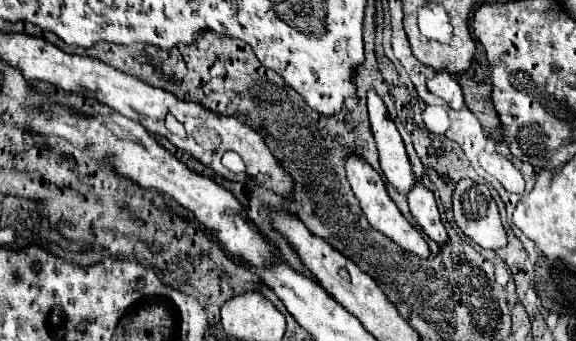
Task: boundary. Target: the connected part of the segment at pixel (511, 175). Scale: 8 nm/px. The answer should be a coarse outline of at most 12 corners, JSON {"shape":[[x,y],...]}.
{"shape":[[482,153],[480,165],[508,193],[524,193],[524,179],[510,159]]}

